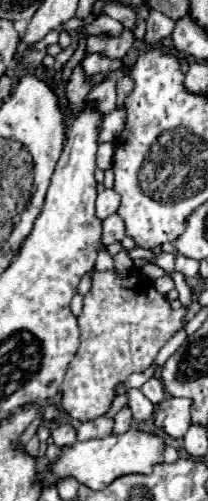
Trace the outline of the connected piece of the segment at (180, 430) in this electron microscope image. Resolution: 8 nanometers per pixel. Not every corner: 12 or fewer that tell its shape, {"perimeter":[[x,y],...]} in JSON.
{"perimeter":[[167,396],[155,406],[155,426],[183,438],[191,400]]}

